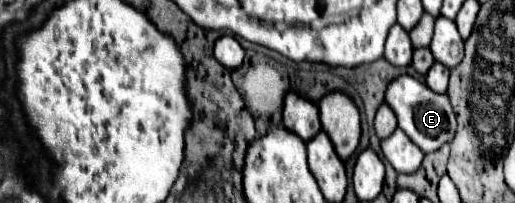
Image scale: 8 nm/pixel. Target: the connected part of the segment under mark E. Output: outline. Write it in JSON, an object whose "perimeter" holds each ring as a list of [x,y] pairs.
{"perimeter":[[[402,75],[394,79],[384,95],[384,103],[394,111],[398,119],[398,127],[412,139],[414,145],[418,145],[424,153],[432,153],[440,149],[442,145],[450,143],[456,133],[456,117],[450,105],[448,95],[438,95],[432,89],[428,89],[424,83],[410,75]]]}

